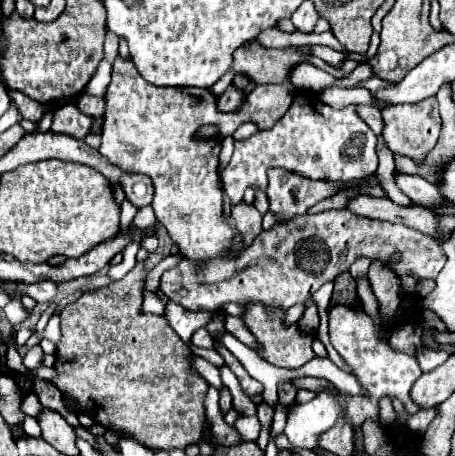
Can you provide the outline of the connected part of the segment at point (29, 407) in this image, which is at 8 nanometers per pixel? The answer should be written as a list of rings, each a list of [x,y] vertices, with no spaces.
[[[35,393],[26,395],[21,405],[21,410],[27,415],[37,418],[42,411],[42,405]]]

